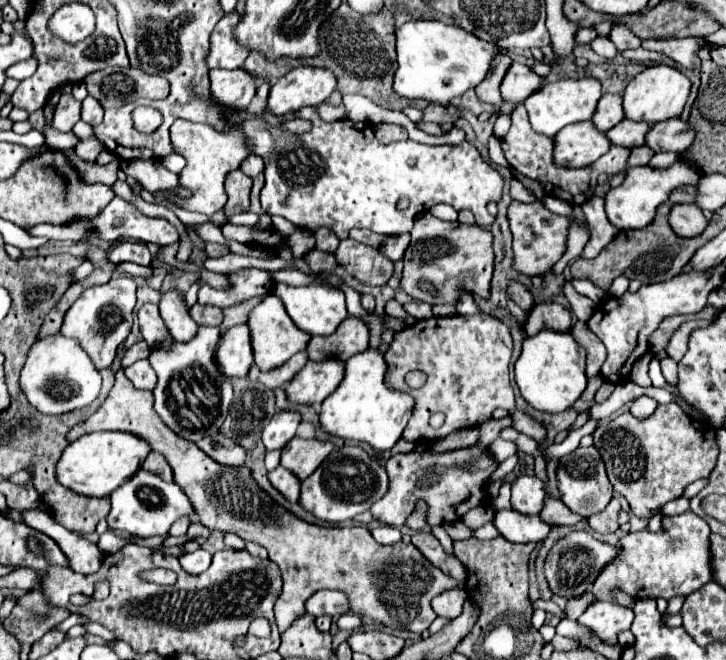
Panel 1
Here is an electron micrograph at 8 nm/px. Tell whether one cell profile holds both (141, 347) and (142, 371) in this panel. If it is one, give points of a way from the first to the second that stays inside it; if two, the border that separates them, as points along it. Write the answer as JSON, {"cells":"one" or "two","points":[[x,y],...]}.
{"cells":"two","points":[[123,367],[131,366],[132,364],[134,364],[134,362],[137,362],[138,360],[148,359]]}

